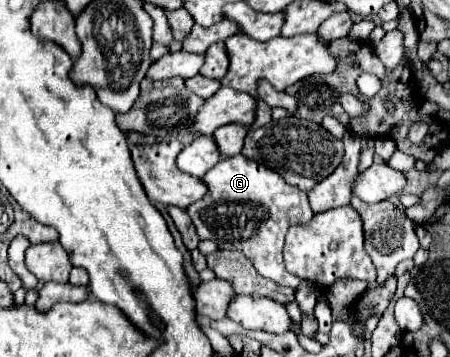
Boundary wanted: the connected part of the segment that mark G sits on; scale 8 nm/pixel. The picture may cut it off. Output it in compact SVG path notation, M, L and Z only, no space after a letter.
M233 155L231 159L219 161L205 177L209 191L203 199L195 201L187 213L197 229L199 239L211 239L219 249L241 251L255 269L275 283L297 289L307 279L299 279L285 269L283 263L283 243L285 233L293 225L309 223L313 211L309 207L307 195L297 187L291 187L279 173L247 159L245 155Z

